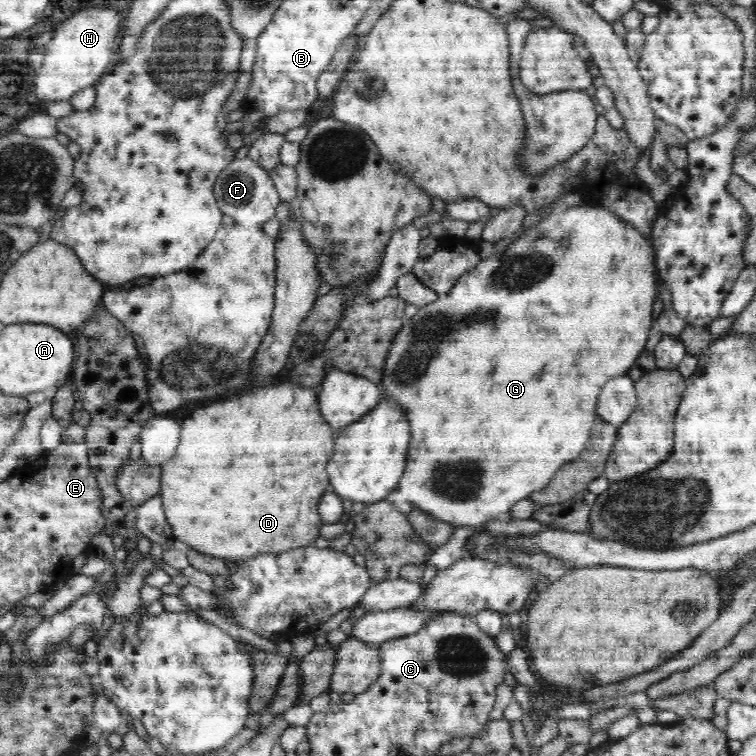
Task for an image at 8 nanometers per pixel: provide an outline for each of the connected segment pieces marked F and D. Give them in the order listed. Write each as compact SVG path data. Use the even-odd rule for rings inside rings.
M250 157L235 159L230 166L220 172L214 188L215 197L224 215L234 219L237 226L261 227L276 218L276 208L282 201L268 171Z
M288 381L278 382L270 386L258 386L256 392L224 400L224 404L210 404L208 408L196 408L192 414L180 423L180 442L176 448L176 454L165 460L161 465L161 490L160 497L163 502L163 509L167 518L167 523L172 529L173 536L178 545L189 546L192 550L197 550L200 554L221 558L228 562L246 562L247 560L258 558L260 555L280 555L286 551L298 550L299 548L312 547L314 540L320 536L320 526L325 522L320 520L318 514L318 504L320 498L326 490L334 491L332 484L328 482L328 472L326 464L330 462L334 454L334 438L332 438L332 428L323 420L317 404L316 392L318 389L301 387Z

